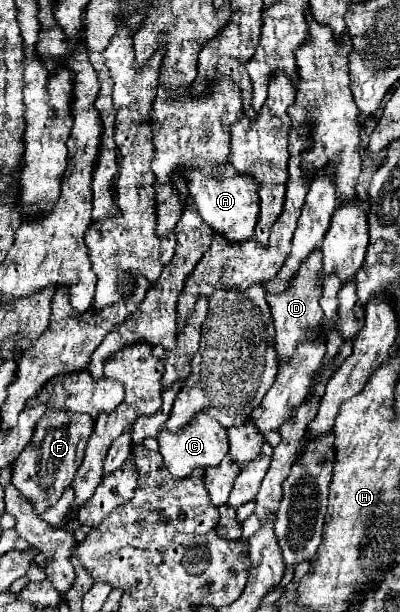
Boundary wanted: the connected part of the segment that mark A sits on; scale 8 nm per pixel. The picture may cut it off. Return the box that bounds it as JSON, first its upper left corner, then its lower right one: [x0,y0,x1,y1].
[187,162,259,242]

